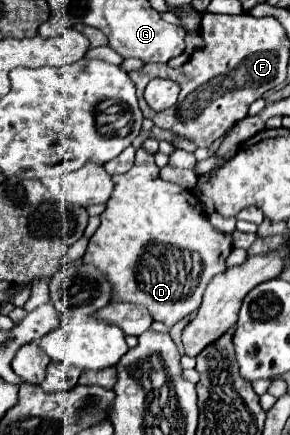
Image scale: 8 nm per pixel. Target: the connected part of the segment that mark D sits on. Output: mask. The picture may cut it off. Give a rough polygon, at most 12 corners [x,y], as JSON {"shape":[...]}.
{"shape":[[140,147],[84,263],[172,327],[232,235]]}

